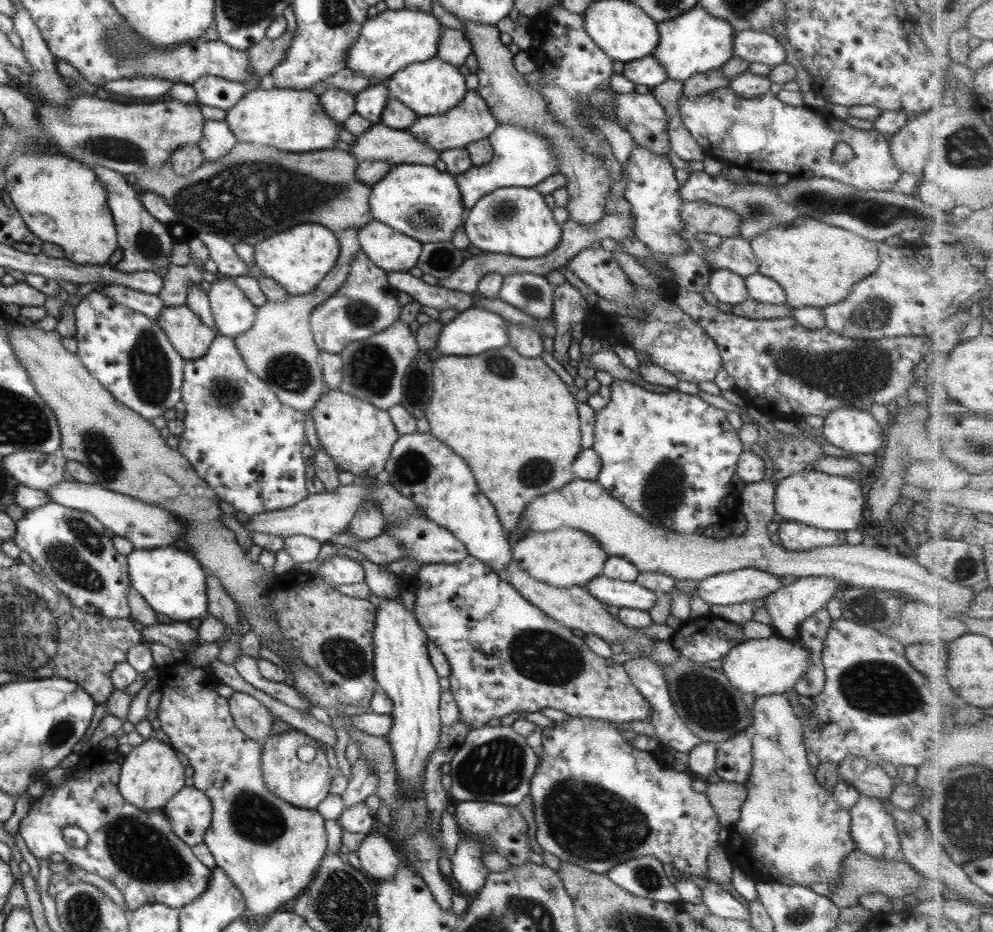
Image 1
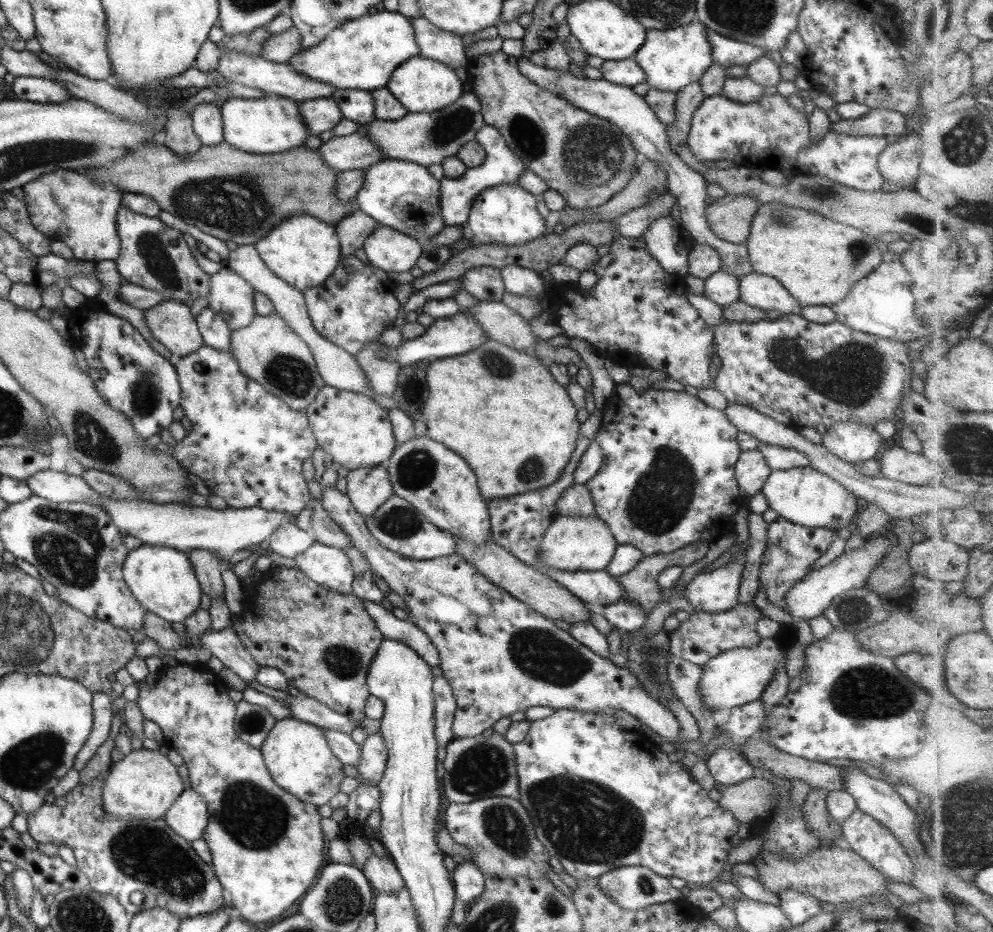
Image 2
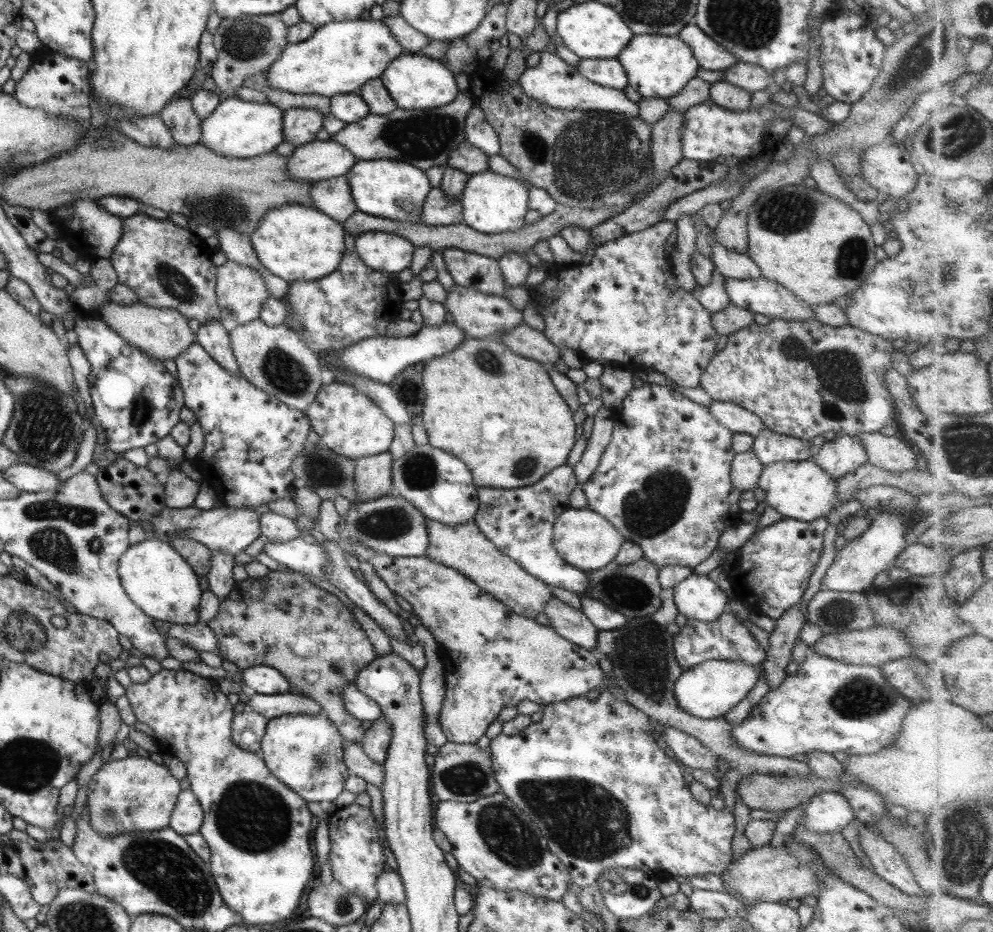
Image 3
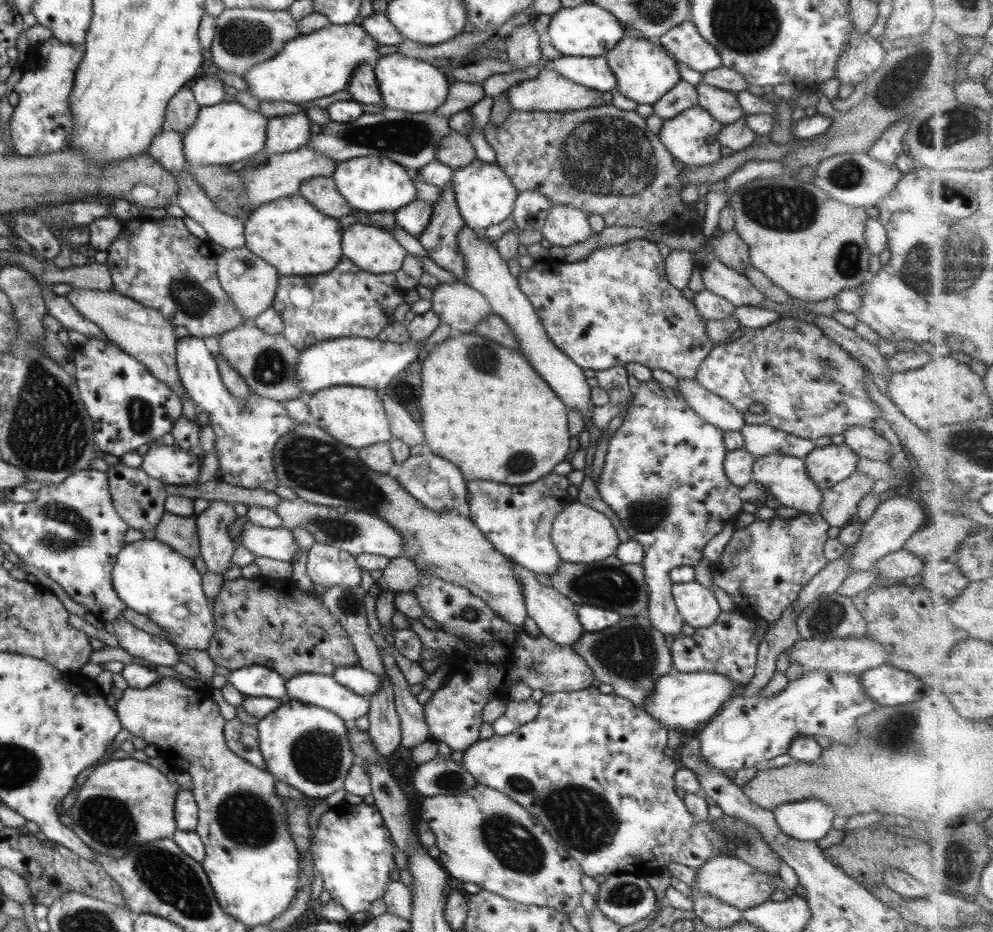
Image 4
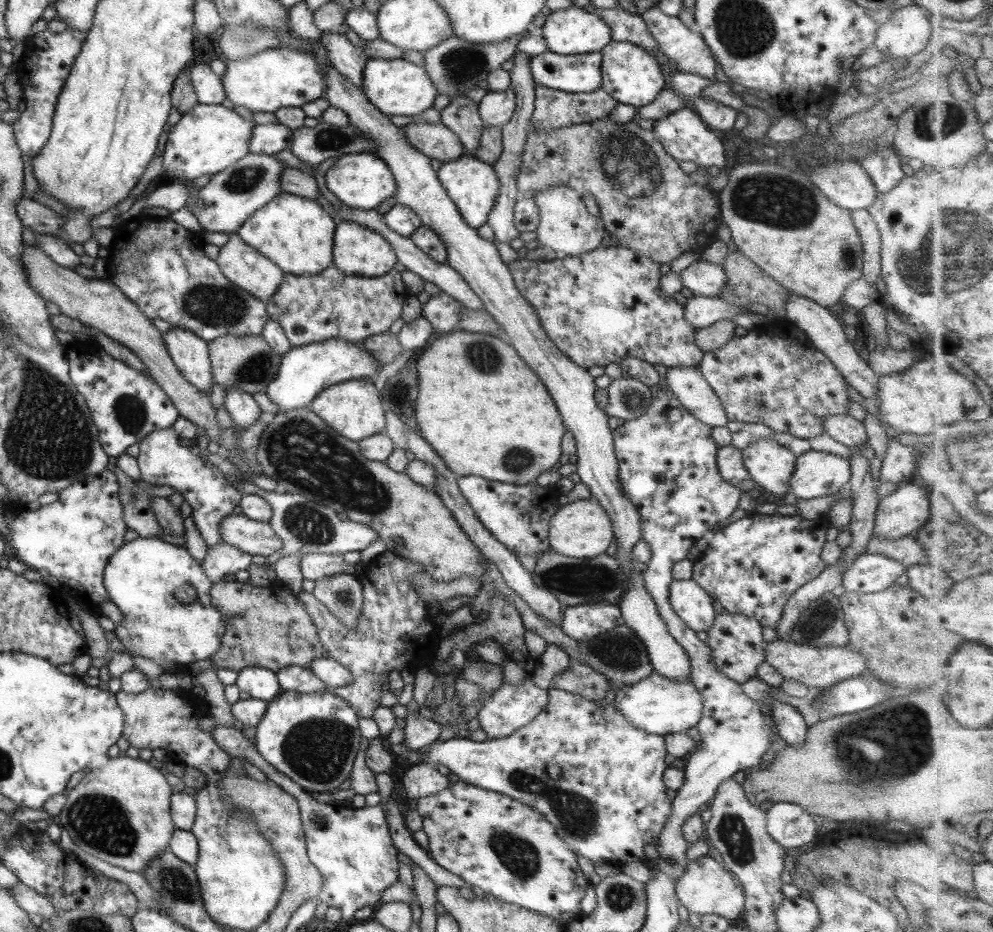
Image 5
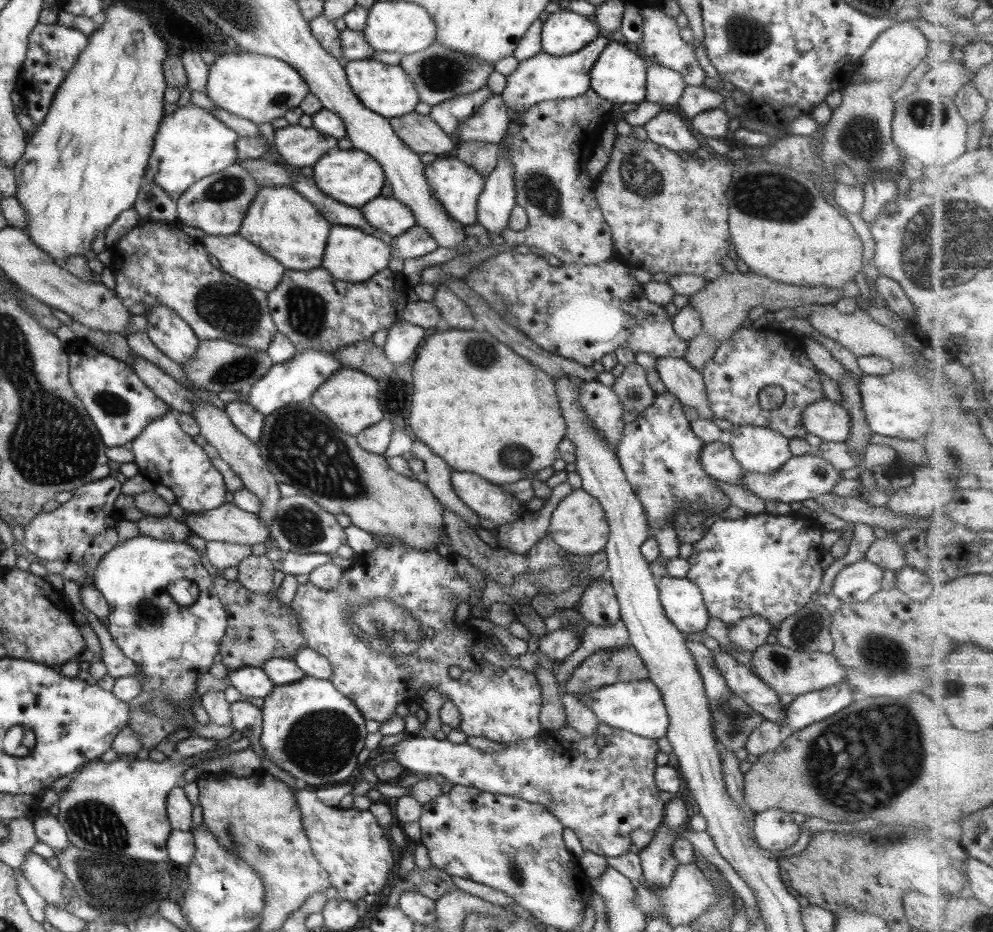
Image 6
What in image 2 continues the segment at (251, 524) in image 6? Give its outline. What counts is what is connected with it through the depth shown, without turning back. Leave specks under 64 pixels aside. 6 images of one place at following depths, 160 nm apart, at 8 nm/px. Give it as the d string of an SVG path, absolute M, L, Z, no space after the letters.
M313 542L293 558L296 568L315 584L352 595L352 569L344 550Z

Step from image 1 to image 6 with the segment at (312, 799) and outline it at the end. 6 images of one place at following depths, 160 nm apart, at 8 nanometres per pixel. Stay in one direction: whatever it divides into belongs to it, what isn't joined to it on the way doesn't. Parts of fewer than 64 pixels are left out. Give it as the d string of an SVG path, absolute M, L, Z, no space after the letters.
M303 675L295 682L273 685L261 712L262 731L256 746L277 768L312 789L333 787L354 777L366 726L355 704L337 692L331 680Z

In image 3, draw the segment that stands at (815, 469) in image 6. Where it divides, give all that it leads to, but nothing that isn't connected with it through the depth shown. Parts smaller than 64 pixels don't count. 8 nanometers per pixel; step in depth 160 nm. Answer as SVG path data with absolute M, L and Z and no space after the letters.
M841 432L834 439L825 441L812 456L812 461L836 480L865 463L866 454L858 435L849 436Z

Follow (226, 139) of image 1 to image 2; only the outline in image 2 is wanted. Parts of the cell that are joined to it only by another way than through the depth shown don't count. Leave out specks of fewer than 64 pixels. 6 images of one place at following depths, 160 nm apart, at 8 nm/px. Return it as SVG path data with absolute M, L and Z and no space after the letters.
M199 103L190 112L193 132L203 146L213 146L222 140L220 108L213 103Z

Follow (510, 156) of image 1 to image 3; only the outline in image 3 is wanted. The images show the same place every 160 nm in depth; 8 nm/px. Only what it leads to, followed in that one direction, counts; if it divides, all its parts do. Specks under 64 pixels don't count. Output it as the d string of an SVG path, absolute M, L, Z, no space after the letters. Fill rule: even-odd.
M473 104L467 111L463 129L464 140L487 155L498 154L499 143L495 131L487 124L481 109ZM430 188L423 199L418 220L425 226L442 227L461 222L461 203L458 198L448 200L442 189Z

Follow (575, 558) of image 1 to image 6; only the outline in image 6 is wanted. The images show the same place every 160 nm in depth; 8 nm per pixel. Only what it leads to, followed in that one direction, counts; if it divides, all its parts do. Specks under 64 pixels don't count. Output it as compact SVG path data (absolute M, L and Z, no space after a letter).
M581 487L563 497L550 515L547 535L569 554L592 555L603 550L608 538L608 526L600 504Z

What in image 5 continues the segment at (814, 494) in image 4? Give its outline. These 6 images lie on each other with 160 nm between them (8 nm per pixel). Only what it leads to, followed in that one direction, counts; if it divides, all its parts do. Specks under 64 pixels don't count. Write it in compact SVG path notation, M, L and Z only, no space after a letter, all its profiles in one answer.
M768 438L747 443L740 451L744 467L758 486L758 491L767 490L776 498L788 492L786 484L796 459L796 456L790 450L787 450L772 438Z

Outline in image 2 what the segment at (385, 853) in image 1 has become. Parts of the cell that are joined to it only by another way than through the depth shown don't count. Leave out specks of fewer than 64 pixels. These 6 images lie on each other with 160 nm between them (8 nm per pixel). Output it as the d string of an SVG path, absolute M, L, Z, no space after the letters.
M375 853L368 856L361 872L375 893L395 893L404 888L396 866L388 857L380 859Z

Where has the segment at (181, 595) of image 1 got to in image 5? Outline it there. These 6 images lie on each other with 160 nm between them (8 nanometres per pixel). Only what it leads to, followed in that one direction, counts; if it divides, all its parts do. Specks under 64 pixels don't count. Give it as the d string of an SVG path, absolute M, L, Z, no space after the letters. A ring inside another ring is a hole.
M135 538L133 541L129 541L124 543L121 547L119 547L115 552L111 553L111 556L107 559L107 564L104 566L102 570L102 585L108 594L108 600L111 601L122 614L122 619L119 622L114 623L114 627L112 629L112 633L115 634L117 640L121 642L121 646L127 650L129 655L133 656L141 656L141 658L148 658L148 660L153 660L155 664L158 664L163 668L163 672L167 672L165 670L166 666L170 664L170 666L175 666L175 670L173 672L178 672L184 668L189 662L193 662L196 660L205 660L206 658L210 658L212 654L217 652L217 649L220 645L220 638L224 633L224 620L223 617L219 614L219 611L211 604L210 601L210 588L212 582L207 578L207 575L203 572L202 566L199 562L197 562L193 557L187 553L185 548L182 546L173 546L171 544L167 544L162 542L157 538ZM189 583L192 584L196 591L198 592L198 598L196 598L196 602L194 604L179 604L174 599L172 595L172 590L179 586L179 584Z

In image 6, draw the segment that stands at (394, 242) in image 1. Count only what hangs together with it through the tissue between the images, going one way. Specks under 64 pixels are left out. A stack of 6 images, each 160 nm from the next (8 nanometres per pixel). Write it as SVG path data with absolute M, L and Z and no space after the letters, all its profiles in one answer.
M330 225L328 234L320 268L325 269L331 277L349 283L361 283L380 271L388 269L387 265L392 258L392 252L384 242L373 235L364 233L357 227L343 225Z

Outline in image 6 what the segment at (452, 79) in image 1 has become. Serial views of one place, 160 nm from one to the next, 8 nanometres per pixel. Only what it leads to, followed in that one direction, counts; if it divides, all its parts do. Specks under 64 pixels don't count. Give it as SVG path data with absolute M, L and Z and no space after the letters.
M371 59L351 60L342 65L348 87L359 102L371 112L385 119L397 118L398 116L413 111L418 98L413 88L412 80L404 74L402 68L387 66Z

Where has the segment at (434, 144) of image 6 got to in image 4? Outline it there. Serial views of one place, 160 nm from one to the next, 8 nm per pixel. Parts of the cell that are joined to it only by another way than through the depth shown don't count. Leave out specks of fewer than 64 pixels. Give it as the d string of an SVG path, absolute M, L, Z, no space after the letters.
M450 130L435 149L434 159L455 170L475 159L475 153L465 135Z

